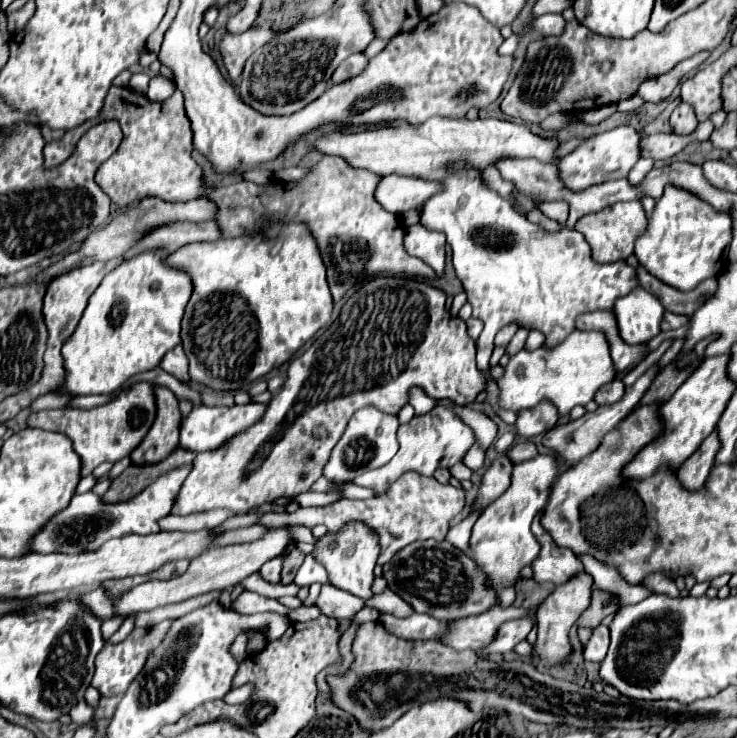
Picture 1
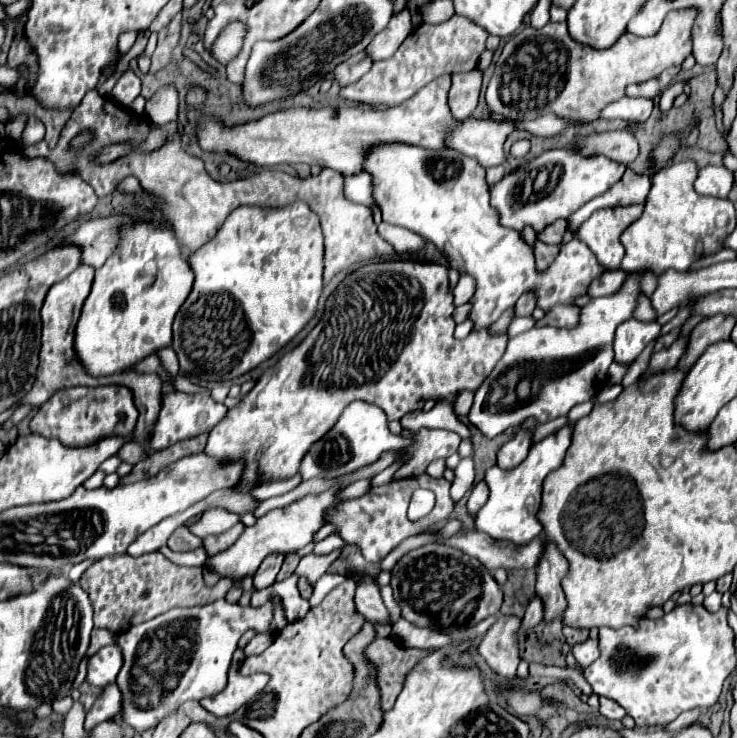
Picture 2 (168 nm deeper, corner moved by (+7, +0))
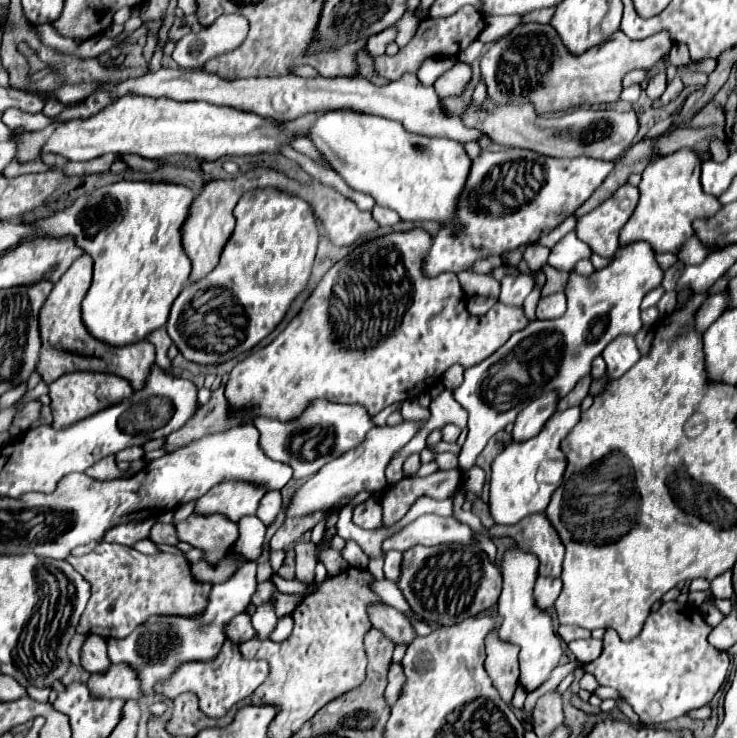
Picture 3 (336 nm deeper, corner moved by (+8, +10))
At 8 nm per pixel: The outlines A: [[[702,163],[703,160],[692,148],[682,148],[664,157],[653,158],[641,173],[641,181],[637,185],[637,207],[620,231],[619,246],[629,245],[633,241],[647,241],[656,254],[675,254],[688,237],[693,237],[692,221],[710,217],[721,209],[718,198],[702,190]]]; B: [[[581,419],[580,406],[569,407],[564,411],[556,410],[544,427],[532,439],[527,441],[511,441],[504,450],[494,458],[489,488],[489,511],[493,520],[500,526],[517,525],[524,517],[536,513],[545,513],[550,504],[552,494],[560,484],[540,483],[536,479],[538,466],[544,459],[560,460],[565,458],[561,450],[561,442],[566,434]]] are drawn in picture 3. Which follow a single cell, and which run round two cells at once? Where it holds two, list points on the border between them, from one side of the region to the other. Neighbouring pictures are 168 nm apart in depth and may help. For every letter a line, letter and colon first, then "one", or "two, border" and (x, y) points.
A: one
B: one

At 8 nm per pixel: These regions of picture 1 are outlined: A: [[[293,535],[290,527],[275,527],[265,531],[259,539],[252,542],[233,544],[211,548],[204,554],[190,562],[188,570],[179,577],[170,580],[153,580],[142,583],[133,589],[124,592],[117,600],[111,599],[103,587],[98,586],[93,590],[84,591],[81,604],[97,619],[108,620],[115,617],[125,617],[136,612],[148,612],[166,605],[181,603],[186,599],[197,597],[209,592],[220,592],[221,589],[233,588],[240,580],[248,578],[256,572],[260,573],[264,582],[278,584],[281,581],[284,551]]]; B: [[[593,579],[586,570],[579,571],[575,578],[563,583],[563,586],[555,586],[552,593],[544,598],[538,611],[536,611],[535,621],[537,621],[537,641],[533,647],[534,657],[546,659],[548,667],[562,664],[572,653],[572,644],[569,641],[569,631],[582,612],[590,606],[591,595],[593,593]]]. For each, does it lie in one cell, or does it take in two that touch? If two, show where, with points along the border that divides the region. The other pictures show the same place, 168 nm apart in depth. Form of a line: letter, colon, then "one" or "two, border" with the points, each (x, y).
A: two, border (283, 556), (279, 555), (271, 558), (259, 569), (259, 572)
B: one

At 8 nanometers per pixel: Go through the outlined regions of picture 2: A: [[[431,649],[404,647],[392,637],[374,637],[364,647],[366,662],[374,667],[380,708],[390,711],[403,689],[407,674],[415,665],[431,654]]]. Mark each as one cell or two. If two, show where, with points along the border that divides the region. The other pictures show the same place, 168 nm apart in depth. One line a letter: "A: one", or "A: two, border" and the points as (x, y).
A: one

